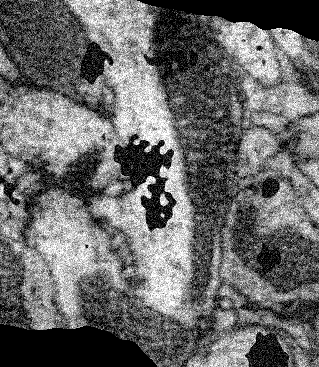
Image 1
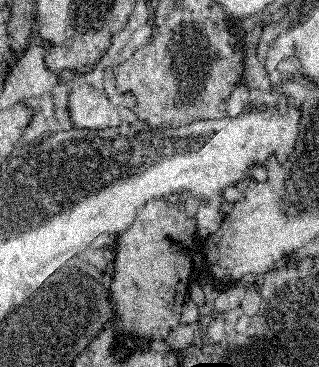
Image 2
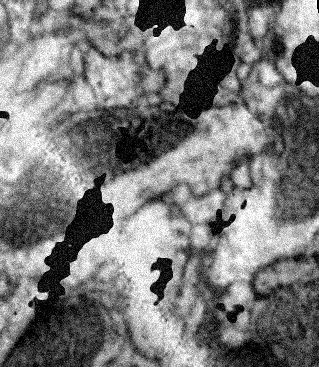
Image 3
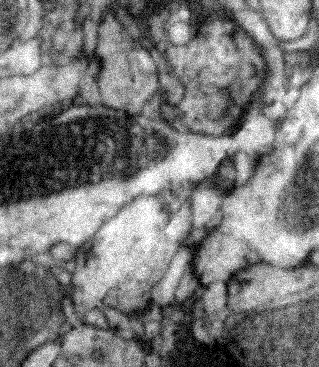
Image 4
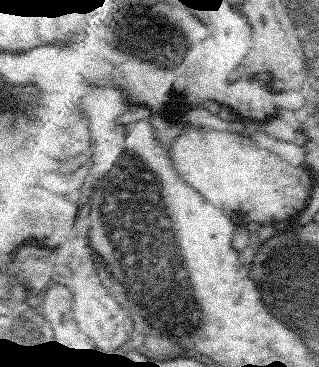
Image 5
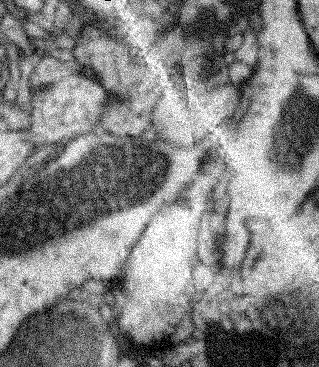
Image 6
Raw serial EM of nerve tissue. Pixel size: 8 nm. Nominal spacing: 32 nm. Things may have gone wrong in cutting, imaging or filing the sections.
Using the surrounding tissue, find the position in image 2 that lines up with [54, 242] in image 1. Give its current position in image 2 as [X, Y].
[254, 257]

